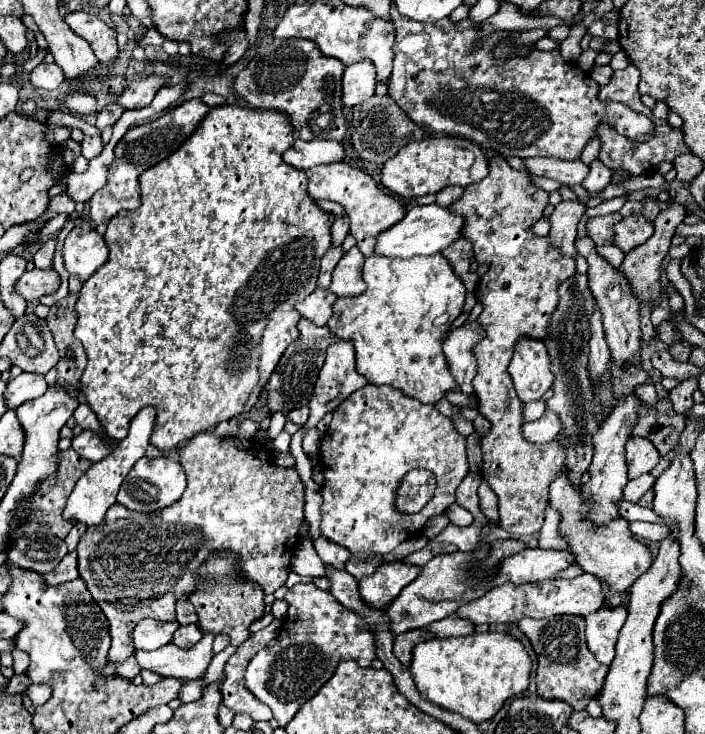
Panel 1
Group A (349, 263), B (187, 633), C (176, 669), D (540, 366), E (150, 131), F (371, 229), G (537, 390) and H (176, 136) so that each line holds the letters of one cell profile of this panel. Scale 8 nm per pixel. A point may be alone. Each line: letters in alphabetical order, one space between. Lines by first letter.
A
B
C
D G
E H
F

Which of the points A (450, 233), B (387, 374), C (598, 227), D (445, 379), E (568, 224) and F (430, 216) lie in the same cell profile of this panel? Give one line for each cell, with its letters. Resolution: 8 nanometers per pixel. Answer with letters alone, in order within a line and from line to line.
A F
B D
C
E

